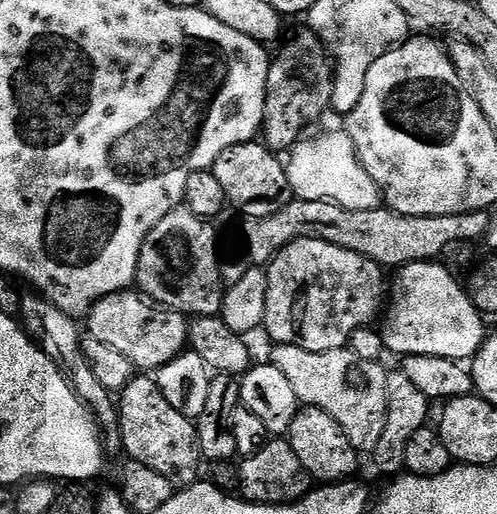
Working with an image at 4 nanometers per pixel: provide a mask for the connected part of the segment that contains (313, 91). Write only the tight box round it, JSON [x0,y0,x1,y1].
[263,28,335,152]

